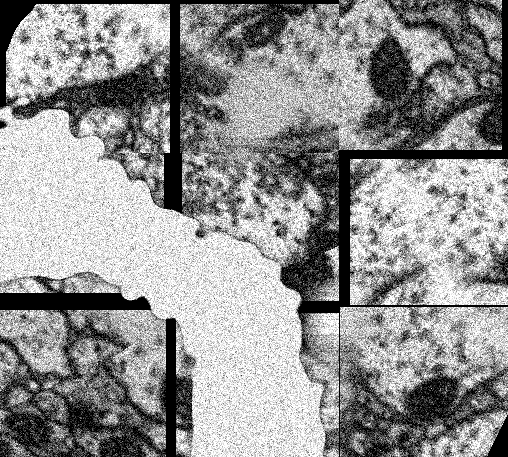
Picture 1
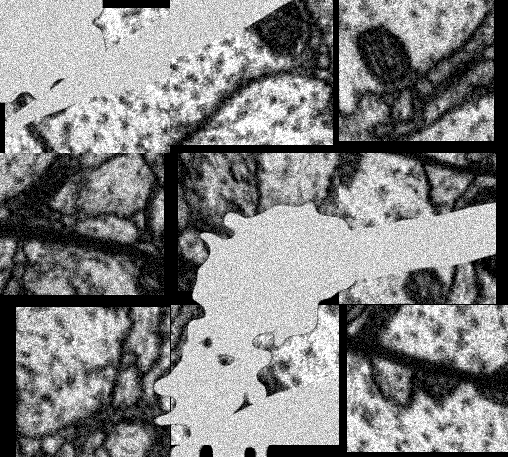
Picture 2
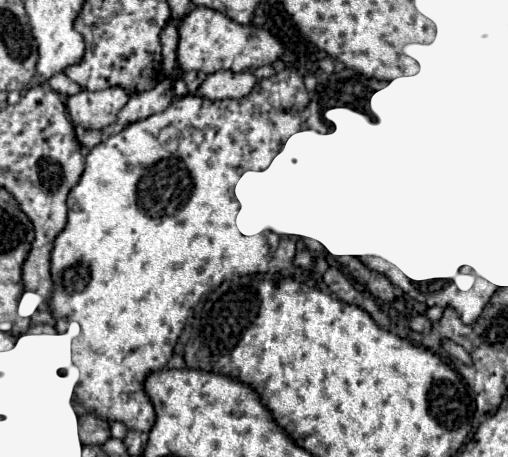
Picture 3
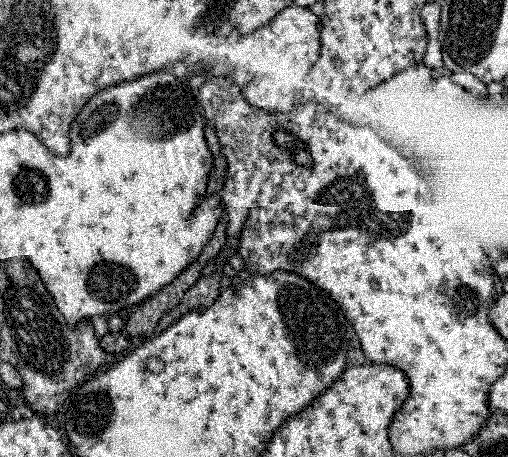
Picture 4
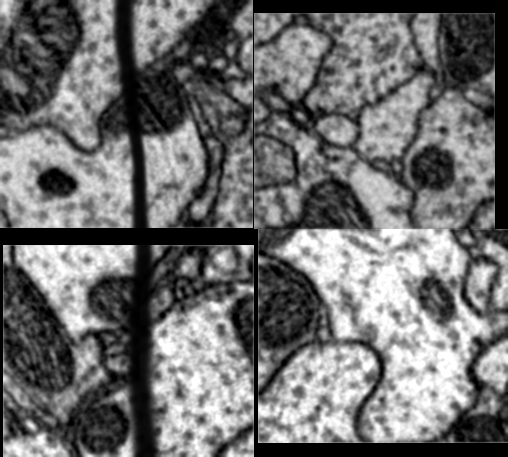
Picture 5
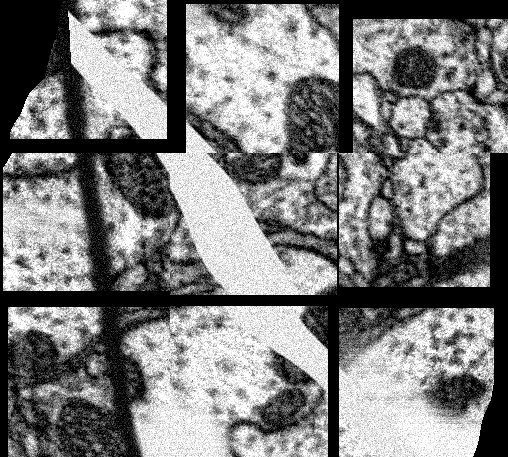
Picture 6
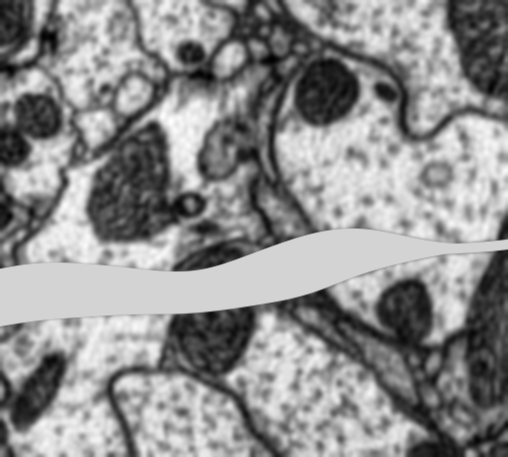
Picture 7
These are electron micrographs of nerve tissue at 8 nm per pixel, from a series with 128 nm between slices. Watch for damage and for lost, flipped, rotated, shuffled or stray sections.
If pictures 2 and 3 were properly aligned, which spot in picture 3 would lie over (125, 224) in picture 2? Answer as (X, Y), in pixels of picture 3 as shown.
(207, 77)

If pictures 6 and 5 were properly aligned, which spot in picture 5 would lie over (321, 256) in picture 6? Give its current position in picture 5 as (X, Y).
(210, 150)

